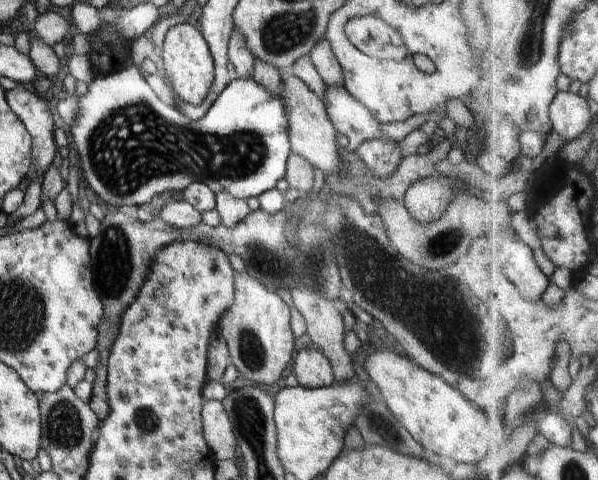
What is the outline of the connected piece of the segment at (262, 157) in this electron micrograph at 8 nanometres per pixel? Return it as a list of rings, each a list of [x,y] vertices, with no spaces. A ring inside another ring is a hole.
[[[133,65],[126,67],[123,71],[118,71],[116,74],[112,73],[106,77],[95,78],[89,84],[89,92],[86,95],[78,96],[78,118],[76,122],[70,124],[71,134],[74,138],[76,150],[74,152],[79,156],[80,174],[84,176],[82,183],[91,188],[109,207],[119,208],[124,205],[133,205],[142,207],[150,204],[150,200],[154,196],[161,196],[166,192],[178,192],[186,190],[192,182],[203,182],[214,192],[228,192],[230,196],[237,199],[246,200],[250,197],[260,196],[264,192],[276,187],[276,182],[284,178],[286,174],[286,161],[290,158],[290,143],[287,135],[287,118],[286,106],[280,96],[270,96],[270,92],[258,84],[253,78],[237,78],[232,80],[222,92],[220,96],[211,104],[207,113],[198,120],[192,120],[186,115],[183,115],[176,107],[164,104],[160,98],[154,94],[152,88],[146,79],[144,73],[140,68]]]

